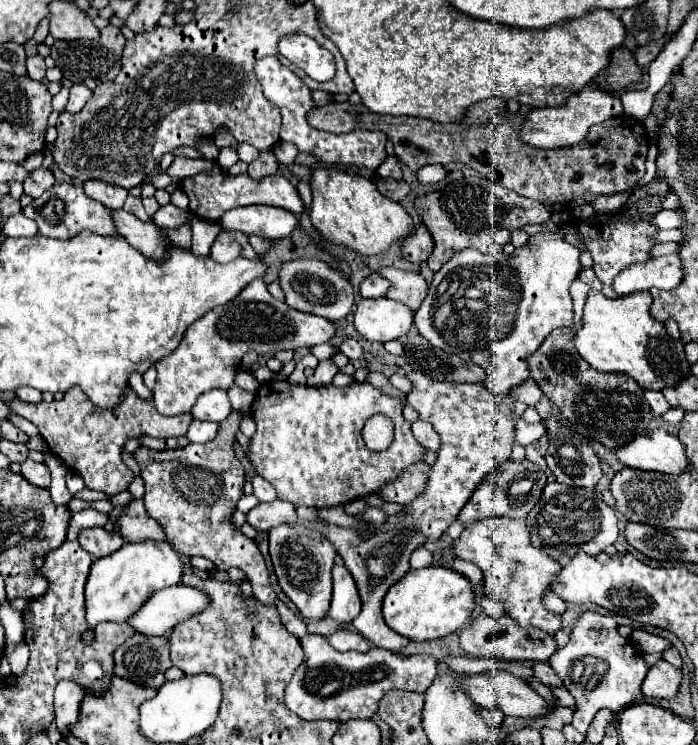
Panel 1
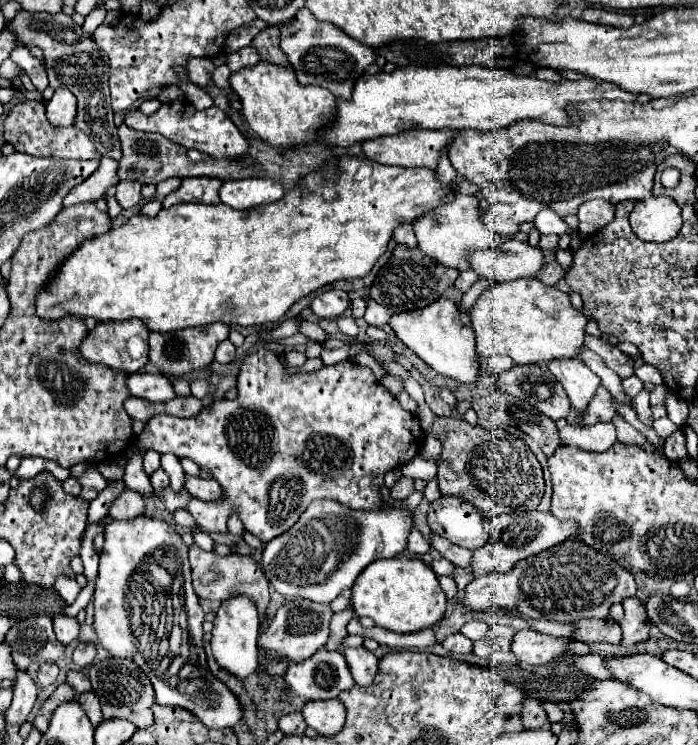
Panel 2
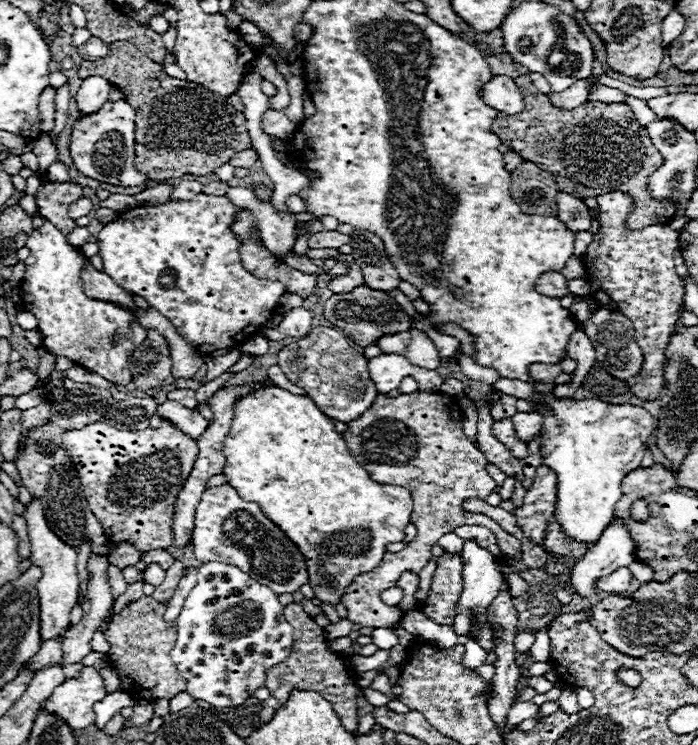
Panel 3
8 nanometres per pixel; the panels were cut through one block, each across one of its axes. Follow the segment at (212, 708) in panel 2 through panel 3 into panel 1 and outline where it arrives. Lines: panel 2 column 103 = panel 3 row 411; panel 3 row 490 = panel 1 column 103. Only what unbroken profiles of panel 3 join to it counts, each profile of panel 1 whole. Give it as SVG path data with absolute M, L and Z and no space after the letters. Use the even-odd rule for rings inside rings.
M152 540L142 544L128 542L112 556L104 556L92 564L86 582L86 620L90 626L96 626L106 620L126 622L156 590L178 584L180 576L180 556L168 544Z

